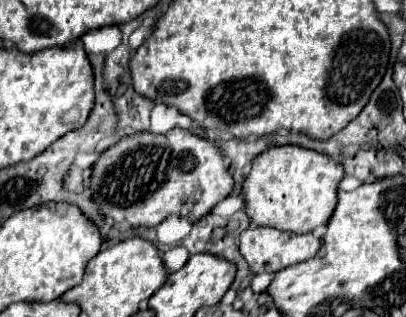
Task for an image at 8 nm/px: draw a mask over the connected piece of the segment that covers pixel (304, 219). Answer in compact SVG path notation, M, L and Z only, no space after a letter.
M287 144L279 148L269 148L253 160L253 168L243 184L243 198L247 202L247 214L255 224L267 224L273 228L283 228L289 232L313 232L317 226L325 226L331 212L337 206L337 186L343 180L343 164L327 154Z

